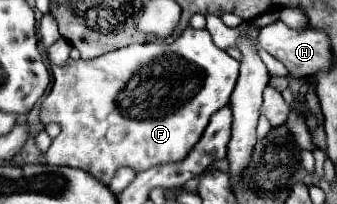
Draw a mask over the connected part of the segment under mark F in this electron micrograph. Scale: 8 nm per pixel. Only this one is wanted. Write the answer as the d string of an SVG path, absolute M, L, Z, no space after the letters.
M187 27L173 43L129 45L89 61L67 61L65 65L51 63L51 73L53 87L41 103L39 119L43 125L57 123L61 133L45 153L45 163L83 169L109 185L119 167L145 171L155 165L183 159L199 141L199 135L203 135L211 115L229 105L239 77L239 61L219 49L207 29Z

